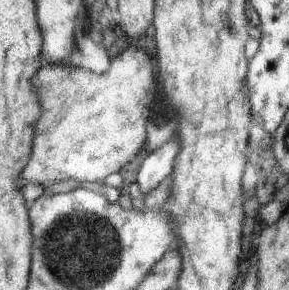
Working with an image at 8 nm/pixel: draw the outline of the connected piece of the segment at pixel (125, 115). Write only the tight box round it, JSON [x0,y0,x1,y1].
[21,47,153,186]

